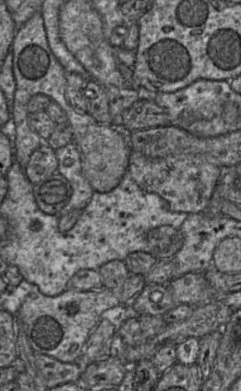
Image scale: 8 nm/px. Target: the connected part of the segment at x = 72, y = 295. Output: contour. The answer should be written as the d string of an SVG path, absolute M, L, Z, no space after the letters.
M131 274L122 289L102 288L90 291L68 289L56 297L44 295L39 287L34 285L21 306L19 317L36 352L62 362L83 364L83 351L88 338L105 317L105 312L119 305L130 304L146 284L145 276Z

